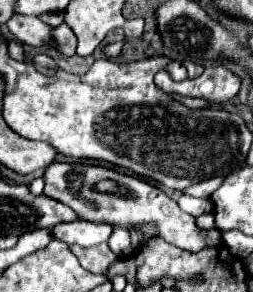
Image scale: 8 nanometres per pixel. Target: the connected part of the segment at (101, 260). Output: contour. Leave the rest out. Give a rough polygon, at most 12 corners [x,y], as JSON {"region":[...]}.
{"region":[[106,242],[92,248],[72,246],[80,266],[106,274],[118,260]]}

